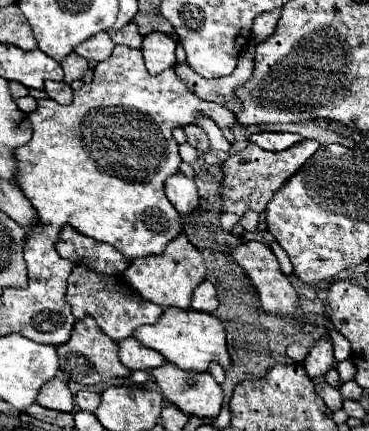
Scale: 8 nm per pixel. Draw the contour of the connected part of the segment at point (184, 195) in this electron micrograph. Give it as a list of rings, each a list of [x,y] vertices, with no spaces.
[[[175,175],[165,181],[165,193],[179,215],[191,215],[195,211],[195,199],[199,199],[195,181],[185,175]]]

